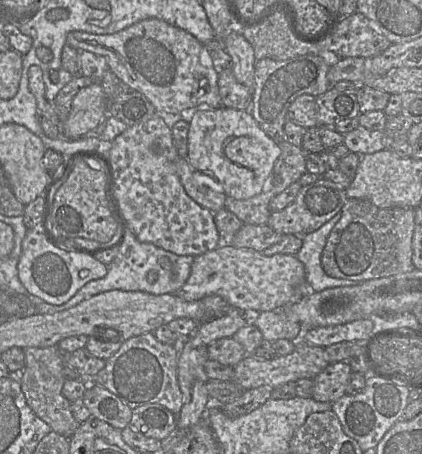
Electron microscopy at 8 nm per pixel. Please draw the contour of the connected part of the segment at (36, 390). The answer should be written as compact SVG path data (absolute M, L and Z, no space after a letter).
M57 346L24 348L25 367L19 374L19 383L28 406L56 433L70 438L79 426L71 412L71 402L62 394L64 354Z

